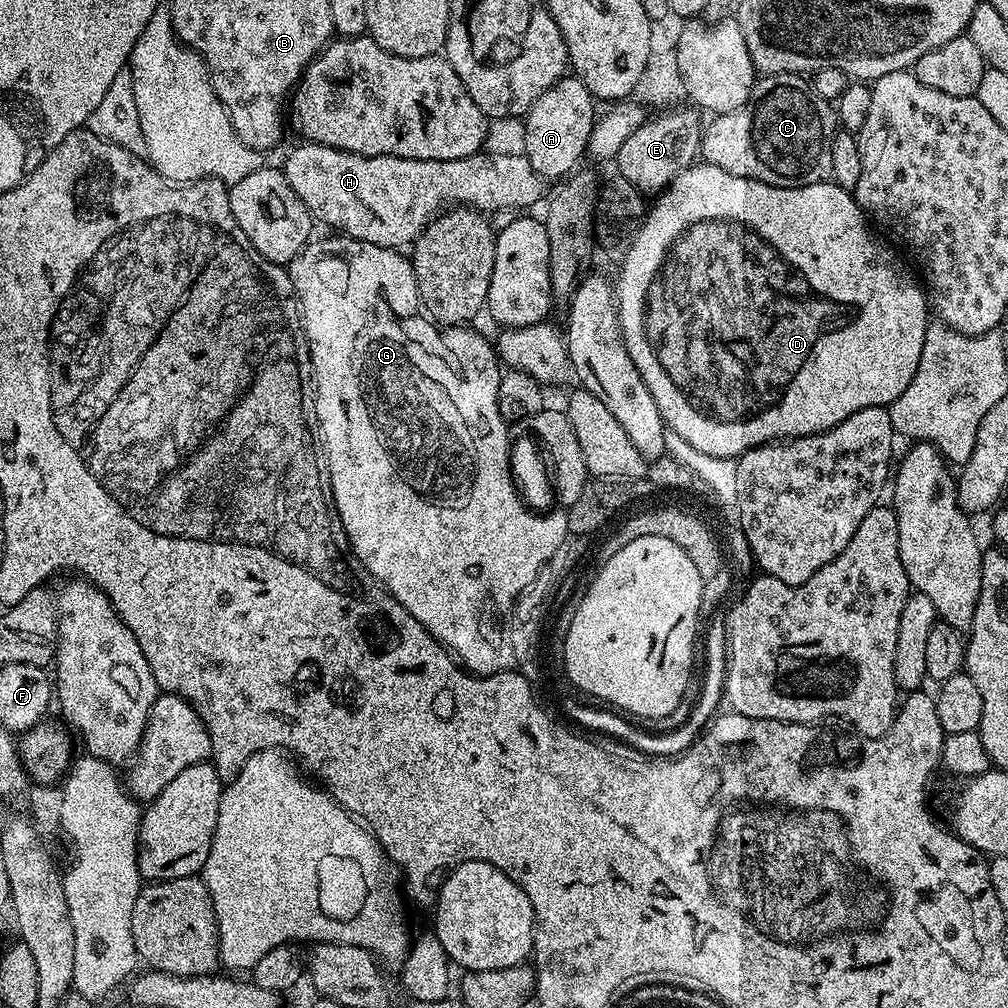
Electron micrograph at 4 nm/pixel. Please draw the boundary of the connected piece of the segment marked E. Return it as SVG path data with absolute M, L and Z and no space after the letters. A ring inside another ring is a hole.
M687 107L682 109L677 116L664 116L661 120L645 119L644 124L638 126L638 130L634 130L634 134L630 134L630 138L626 138L626 142L622 142L622 150L618 150L614 167L620 171L617 172L619 179L630 182L630 186L637 188L645 197L652 198L663 192L668 185L674 182L674 178L678 178L680 172L685 172L691 164L697 163L702 135L701 113L695 107Z

